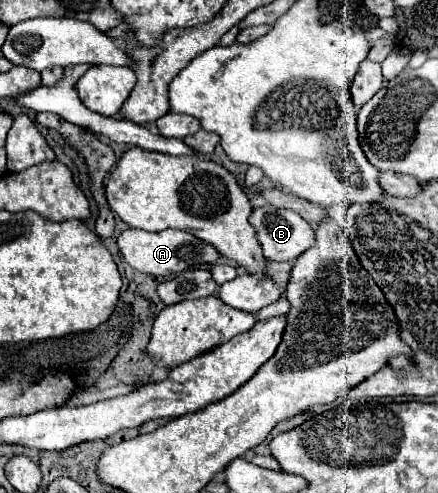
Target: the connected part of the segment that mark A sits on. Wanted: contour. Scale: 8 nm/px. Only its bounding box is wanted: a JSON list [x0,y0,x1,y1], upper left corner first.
[118,229,222,277]

